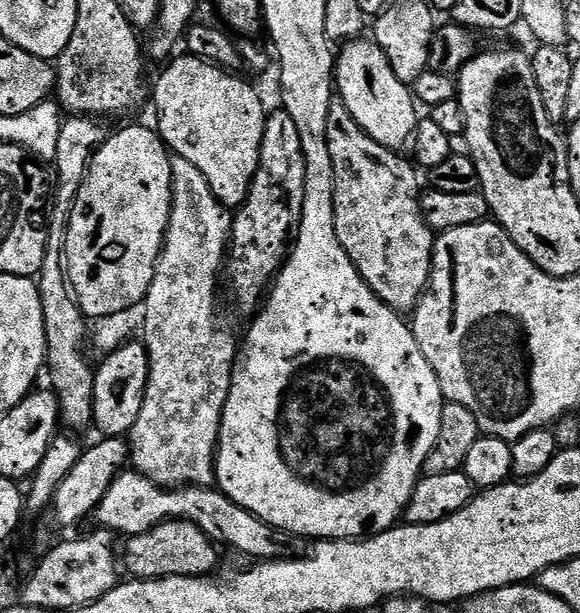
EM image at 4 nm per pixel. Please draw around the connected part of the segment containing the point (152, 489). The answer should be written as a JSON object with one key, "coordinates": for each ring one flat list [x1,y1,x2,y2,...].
{"coordinates":[[136,470,122,471,111,482,111,488,97,507,95,520,102,529,114,534,125,532,126,537,143,534,152,527,159,526,165,520,190,520,212,538,218,545,230,544,237,552,245,556,254,556,254,561,276,560,289,548,290,533,279,532,258,516,252,516,243,506,227,498,216,487,162,488,151,482]]}

